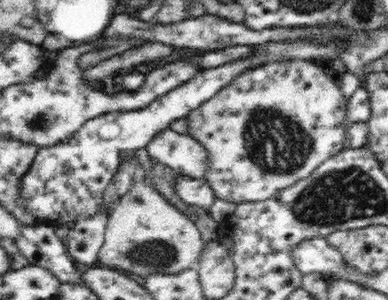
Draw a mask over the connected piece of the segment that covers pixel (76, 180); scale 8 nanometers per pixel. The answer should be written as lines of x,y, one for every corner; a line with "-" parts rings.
265,43
261,46
254,47
256,52
252,57
241,59
238,61
228,62
226,65
218,66
212,69
202,69
202,71
192,78
189,82
178,86
157,98
147,108
132,111
117,111
92,118
87,121
75,134
68,139
55,143
53,146
40,147
39,152
35,155
31,167
26,175
20,179
20,198
17,199
28,212
33,213
41,220
49,220
51,224
61,224
61,222
75,222
75,220
85,220
93,216
99,210
99,206
104,204
104,192
111,182
111,178
117,173
119,167
119,154
123,150
132,150
135,152
139,148
143,148
151,142
151,139
166,128
170,128
169,124
186,117
192,110
201,106
203,102
214,97
224,86
227,86
233,78
239,76
243,70
251,67
257,67
264,63
272,63
275,61
287,61
290,59
311,60
311,58
329,58
337,59
335,55
335,47
333,45
315,45
315,43

